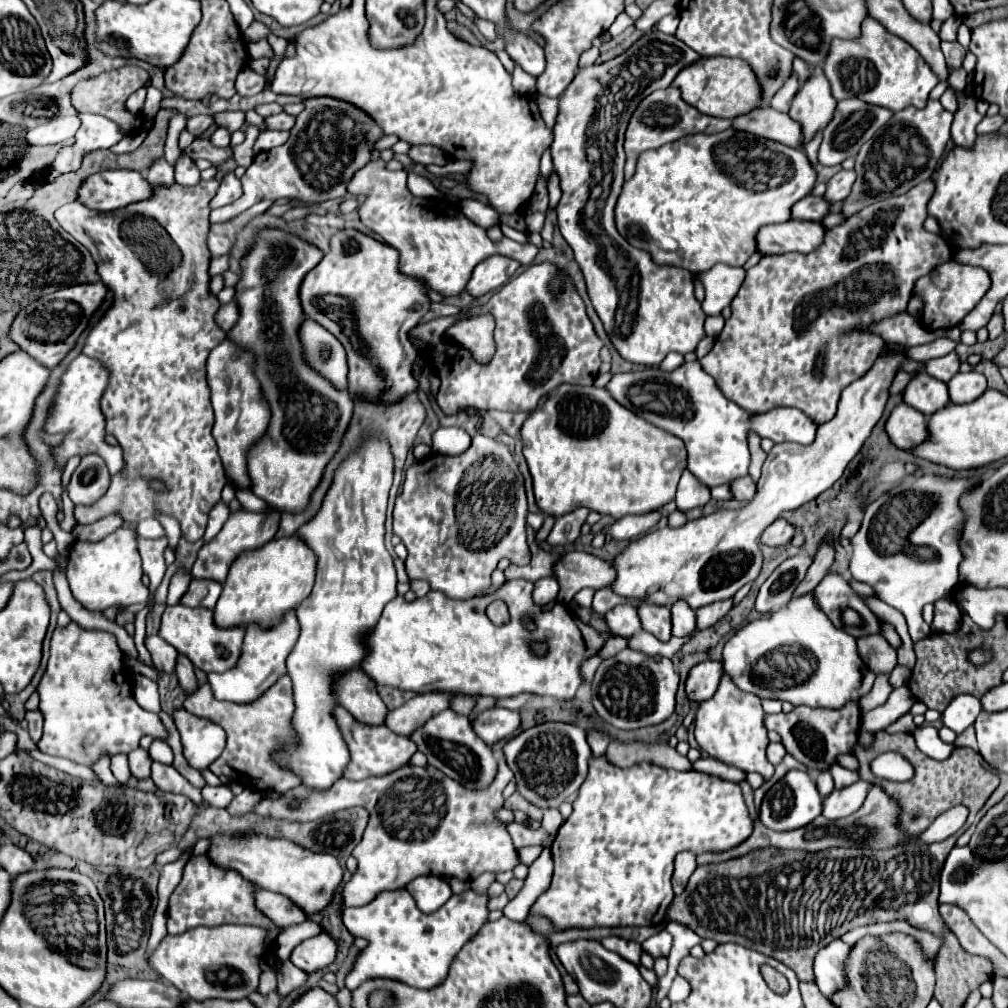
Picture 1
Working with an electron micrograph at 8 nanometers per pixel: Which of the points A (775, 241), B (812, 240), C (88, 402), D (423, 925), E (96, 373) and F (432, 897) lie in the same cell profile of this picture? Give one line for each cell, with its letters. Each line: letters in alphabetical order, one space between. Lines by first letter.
A B
C E
D
F

